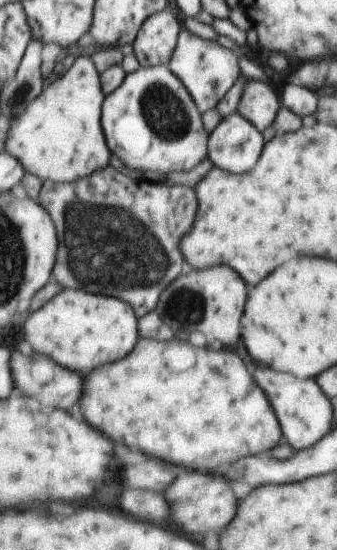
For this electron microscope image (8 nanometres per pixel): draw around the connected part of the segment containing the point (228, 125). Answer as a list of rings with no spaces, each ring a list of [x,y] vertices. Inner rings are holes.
[[[237,112],[221,118],[208,135],[210,163],[231,173],[247,173],[264,146],[258,128]]]

